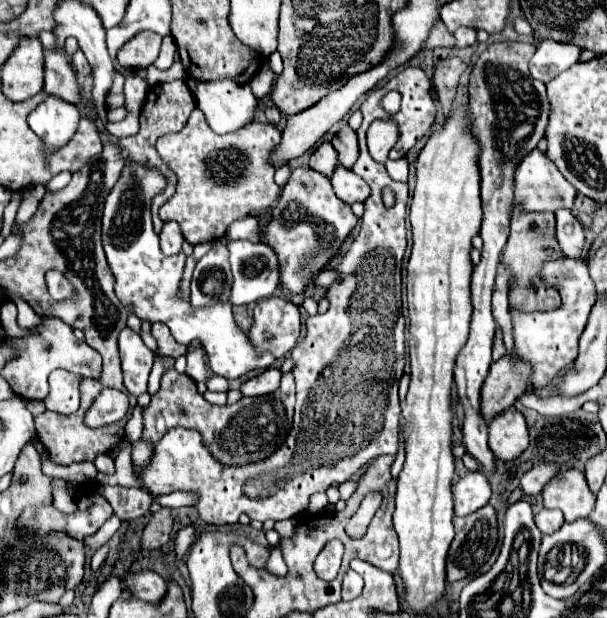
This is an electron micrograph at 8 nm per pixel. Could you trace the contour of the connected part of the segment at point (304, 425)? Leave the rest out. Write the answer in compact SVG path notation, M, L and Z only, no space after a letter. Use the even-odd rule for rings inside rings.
M406 67L396 77L392 77L384 87L372 89L362 103L364 121L358 129L360 157L352 171L360 175L370 185L370 197L364 201L366 211L360 219L360 233L354 237L352 247L346 255L340 257L334 271L338 273L338 281L328 287L324 299L330 301L330 309L324 315L308 317L304 339L292 349L290 357L294 361L294 381L296 381L296 415L292 431L284 445L266 461L246 465L246 467L226 467L218 463L210 451L204 447L198 431L192 429L170 429L154 449L150 465L144 473L138 473L144 487L152 495L168 495L174 491L200 491L200 501L194 505L200 511L204 523L238 523L238 517L246 513L250 519L266 521L266 519L290 519L308 509L310 495L316 491L326 491L332 483L348 481L356 471L360 471L368 461L378 455L396 453L398 437L400 437L400 403L398 403L398 381L404 369L404 315L402 315L402 257L406 251L406 203L410 201L409 188L406 183L398 183L390 179L386 167L374 161L366 149L366 131L376 119L390 119L398 125L398 141L390 149L390 159L404 157L408 149L420 141L434 123L436 107L430 97L430 79L420 67ZM396 89L402 95L402 107L396 115L388 115L380 107L380 99L386 91ZM390 187L396 195L392 207L386 207L382 201L382 191Z

